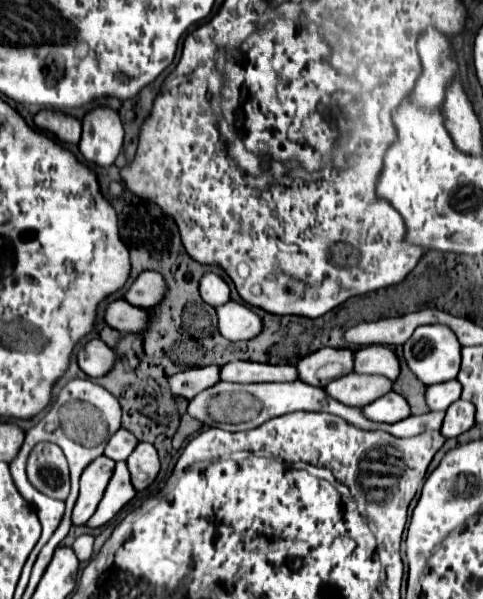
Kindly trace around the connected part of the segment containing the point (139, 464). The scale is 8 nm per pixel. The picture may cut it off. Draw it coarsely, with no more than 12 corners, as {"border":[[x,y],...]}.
{"border":[[138,443],[126,459],[132,485],[146,489],[160,471],[158,453]]}

